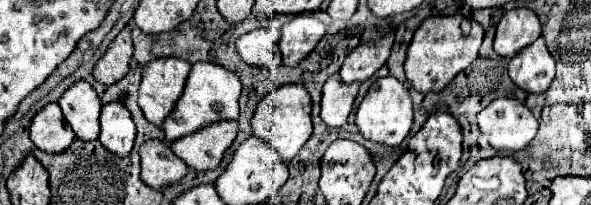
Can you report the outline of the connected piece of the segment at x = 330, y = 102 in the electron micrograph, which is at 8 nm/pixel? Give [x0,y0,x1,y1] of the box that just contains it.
[321,74,359,128]

